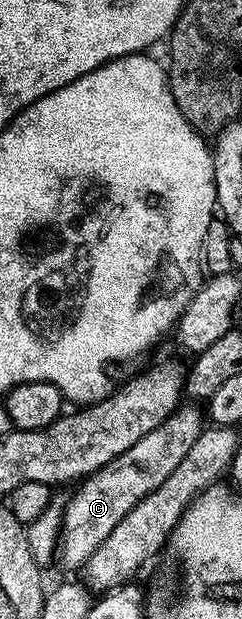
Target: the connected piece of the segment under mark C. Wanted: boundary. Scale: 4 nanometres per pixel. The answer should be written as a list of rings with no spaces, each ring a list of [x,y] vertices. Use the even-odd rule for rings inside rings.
[[[187,404],[178,407],[170,417],[153,429],[148,435],[143,436],[132,448],[126,450],[121,457],[117,457],[111,464],[103,466],[95,474],[90,475],[82,481],[82,486],[70,500],[67,508],[64,507],[61,523],[60,535],[57,543],[58,561],[63,561],[63,566],[67,570],[78,571],[89,560],[89,556],[97,550],[101,542],[113,532],[113,528],[124,519],[124,516],[130,512],[137,503],[145,496],[151,494],[173,474],[173,469],[177,464],[184,462],[185,456],[189,454],[189,448],[193,446],[194,441],[200,436],[200,432],[205,428],[204,413],[195,407],[198,405]]]

